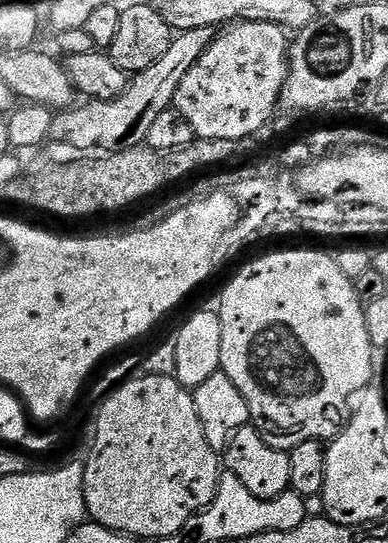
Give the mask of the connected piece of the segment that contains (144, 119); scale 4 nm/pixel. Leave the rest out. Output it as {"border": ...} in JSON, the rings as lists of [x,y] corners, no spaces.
{"border":[[[213,27],[177,32],[168,45],[168,53],[164,53],[164,57],[160,57],[156,65],[148,65],[148,69],[137,72],[127,82],[125,91],[114,99],[95,99],[85,102],[78,109],[74,107],[55,114],[48,141],[68,143],[78,150],[75,152],[92,153],[96,159],[105,159],[106,156],[115,155],[124,149],[143,146],[148,137],[148,129],[152,129],[160,113],[171,110],[176,89],[180,89],[180,81],[184,81],[184,77],[188,77],[188,69],[192,69],[192,65],[196,65],[196,61],[204,57],[215,36]]]}

